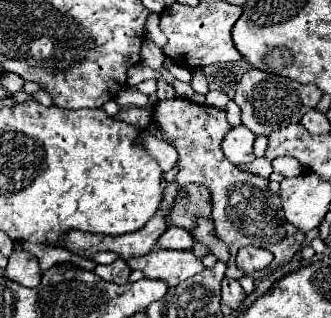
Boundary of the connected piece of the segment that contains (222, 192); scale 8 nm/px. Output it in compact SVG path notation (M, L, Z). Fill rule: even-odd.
M174 97L174 99L158 101L154 105L152 119L156 127L168 137L168 141L178 151L178 161L176 161L178 185L184 187L188 183L202 183L210 187L212 203L214 203L212 219L216 225L216 233L230 249L226 277L230 279L244 277L236 267L236 253L244 245L256 245L268 249L274 255L274 269L290 261L294 253L300 249L304 235L302 231L298 231L286 221L280 205L280 197L268 189L270 181L266 177L254 175L250 171L242 171L224 157L220 149L220 141L230 129L230 123L226 121L226 111Z

